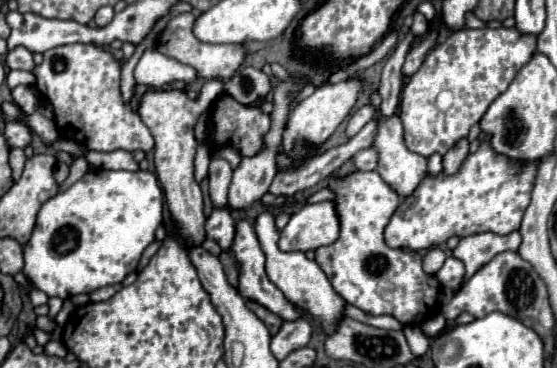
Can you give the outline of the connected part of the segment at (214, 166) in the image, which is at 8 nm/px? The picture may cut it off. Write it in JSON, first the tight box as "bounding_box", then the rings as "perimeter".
{"bounding_box":[210,158,232,208],"perimeter":[[[212,158],[210,162],[210,198],[214,208],[228,206],[228,186],[232,180],[232,168],[224,158]]]}

